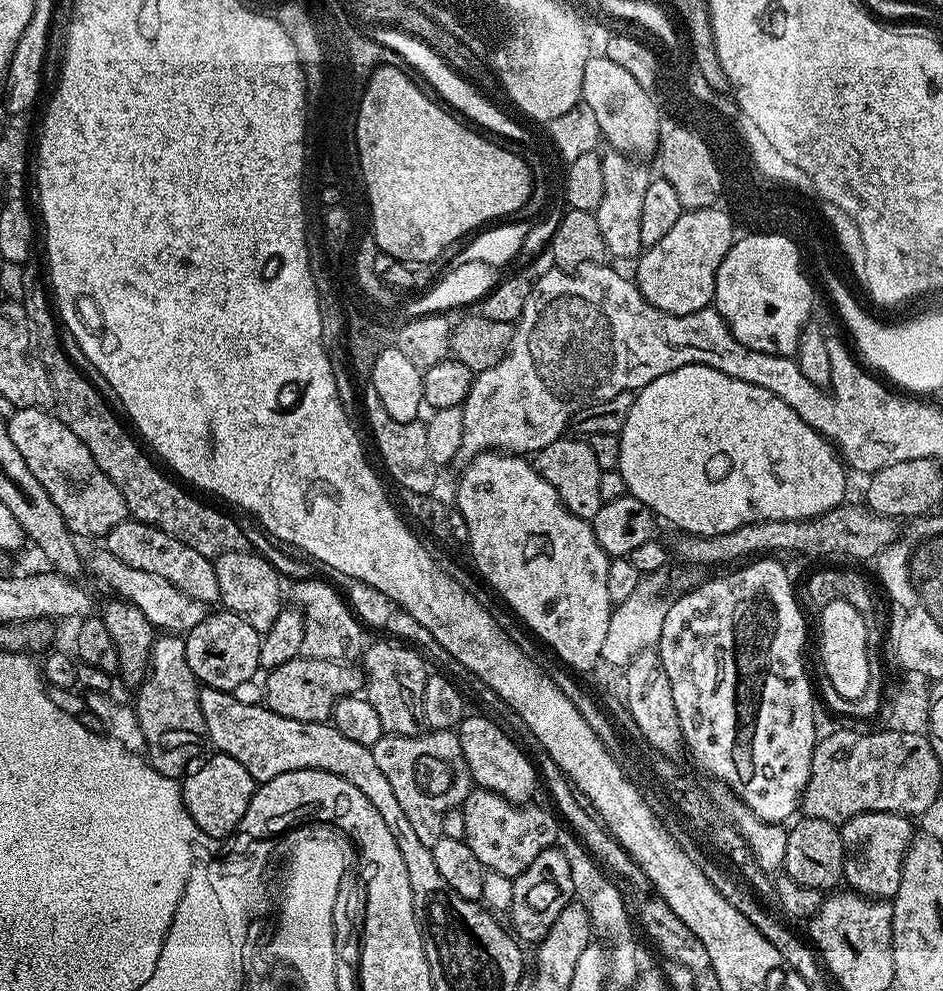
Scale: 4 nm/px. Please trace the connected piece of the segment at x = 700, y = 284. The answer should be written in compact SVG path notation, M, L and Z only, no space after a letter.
M720 206L685 210L662 242L643 249L634 283L650 306L675 316L694 314L713 303L716 275L733 243L732 220Z

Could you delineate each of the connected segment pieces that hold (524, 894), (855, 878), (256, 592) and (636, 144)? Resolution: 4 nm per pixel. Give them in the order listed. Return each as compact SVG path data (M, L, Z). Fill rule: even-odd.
M558 847L547 848L530 862L521 876L515 877L512 884L512 924L515 935L521 941L539 942L550 930L554 918L568 904L573 903L576 892L570 876L570 862Z
M863 812L839 825L844 843L843 883L861 896L895 897L902 882L904 856L914 839L912 824L909 817L899 816L896 812Z
M255 551L246 552L227 552L221 556L215 557L216 574L218 576L218 590L220 591L219 603L225 609L234 614L238 614L238 618L242 618L254 628L263 633L270 630L270 626L274 626L274 618L278 618L282 601L280 601L280 582L282 576L277 572L271 561L264 558L263 555L257 554Z
M603 54L589 55L586 70L582 74L583 107L594 110L598 118L601 137L609 140L615 151L623 152L629 158L655 157L660 146L660 108L656 105L653 93L638 86L638 82L622 66L610 62Z

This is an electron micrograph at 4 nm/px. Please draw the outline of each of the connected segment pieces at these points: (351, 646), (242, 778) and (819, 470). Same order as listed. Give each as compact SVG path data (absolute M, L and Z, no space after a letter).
M297 579L294 584L296 589L292 592L293 598L297 600L293 601L304 613L306 626L300 655L309 656L315 660L359 661L366 647L365 629L339 591L336 593L324 580L314 579Z
M219 754L210 756L196 766L201 768L193 767L183 777L182 795L194 827L201 834L220 842L223 841L223 836L230 835L232 831L235 833L239 829L242 814L246 814L246 806L250 806L250 798L256 793L258 784L250 778L250 774L246 774L246 766L234 762L234 758Z
M682 366L670 374L662 374L646 388L640 389L633 395L631 414L626 418L626 426L622 433L622 471L624 480L630 486L630 495L643 502L651 512L662 518L668 524L680 524L680 532L684 534L711 534L721 532L730 534L730 530L738 530L738 526L746 526L754 522L782 522L785 518L799 518L802 520L814 519L824 515L827 511L845 503L845 496L840 495L848 488L848 480L840 476L840 471L845 471L846 464L834 451L833 445L826 442L825 437L816 433L806 422L798 418L770 390L762 390L750 382L742 382L738 378L730 378L730 374L722 374L710 366Z

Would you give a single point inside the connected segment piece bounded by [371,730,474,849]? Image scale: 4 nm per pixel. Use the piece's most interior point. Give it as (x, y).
(429, 774)

